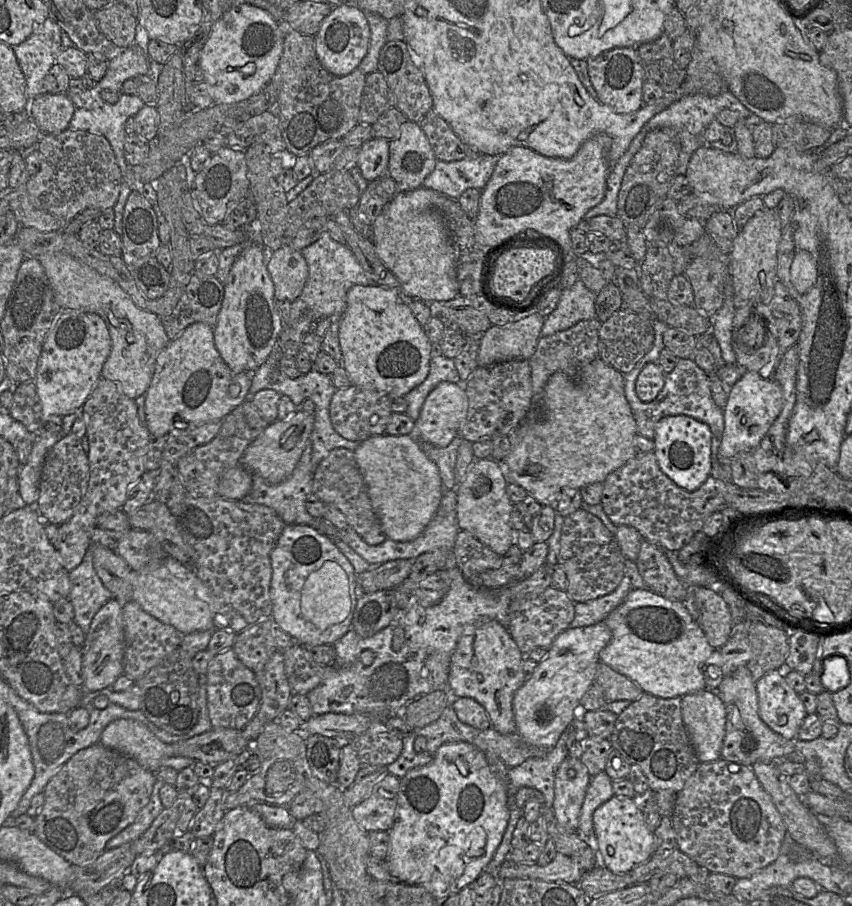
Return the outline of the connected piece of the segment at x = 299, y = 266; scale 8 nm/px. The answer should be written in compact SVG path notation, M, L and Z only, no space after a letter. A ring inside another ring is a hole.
M288 244L271 253L267 270L274 284L274 297L293 302L308 278L308 265L301 251Z

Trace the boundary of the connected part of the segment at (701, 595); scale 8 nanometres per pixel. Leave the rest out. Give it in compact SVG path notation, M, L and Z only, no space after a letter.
M697 586L694 597L698 624L713 648L720 648L732 636L733 618L720 594L710 588Z

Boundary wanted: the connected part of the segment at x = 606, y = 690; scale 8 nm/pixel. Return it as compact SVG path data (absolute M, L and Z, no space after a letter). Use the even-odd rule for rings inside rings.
M601 661L597 667L594 683L600 687L608 702L618 700L632 702L643 693L636 683Z

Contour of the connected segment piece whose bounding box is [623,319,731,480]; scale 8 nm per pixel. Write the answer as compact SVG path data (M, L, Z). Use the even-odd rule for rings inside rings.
M659 319L654 320L652 323L654 328L654 342L652 347L636 363L631 371L623 374L624 392L637 424L637 432L642 436L653 440L657 423L663 417L671 415L683 414L706 423L710 427L712 433L711 476L714 476L717 479L731 480L729 461L725 462L719 454L719 447L724 432L723 409L719 408L712 398L709 375L704 370L702 370L692 358L678 359L674 369L665 375L664 386L653 401L643 402L637 396L635 391L635 382L637 376L646 363L657 362L660 352L665 348L663 334L669 326Z

